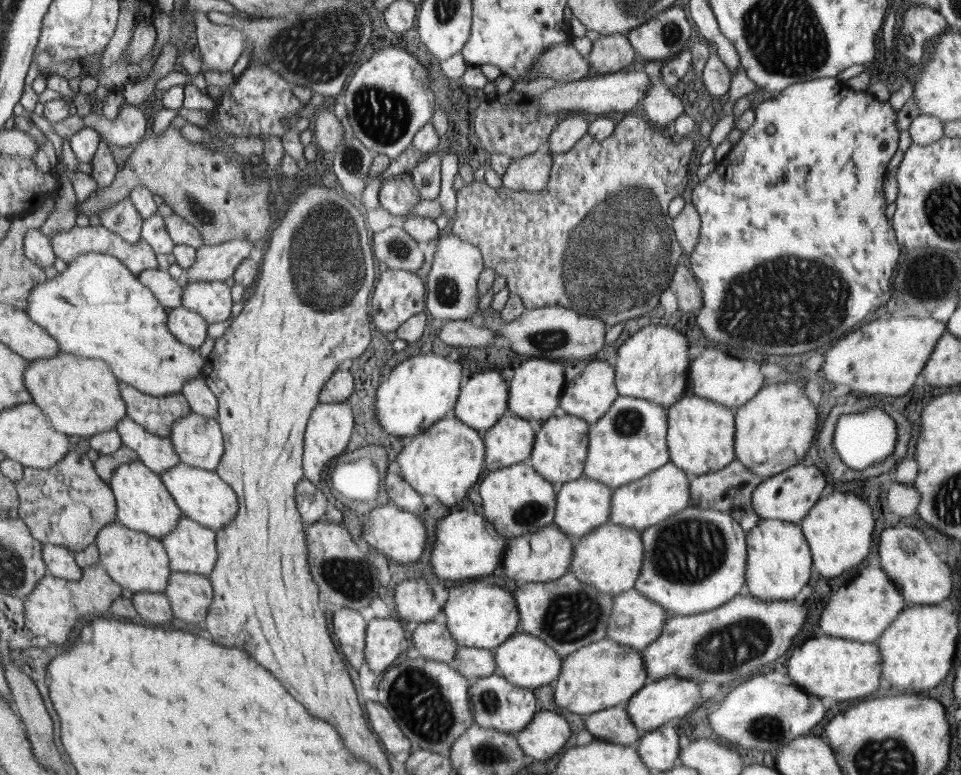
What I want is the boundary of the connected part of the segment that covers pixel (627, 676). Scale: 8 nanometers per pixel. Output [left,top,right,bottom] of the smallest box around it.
[554,637,648,714]

